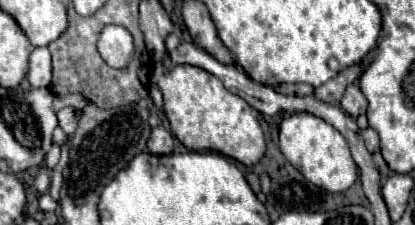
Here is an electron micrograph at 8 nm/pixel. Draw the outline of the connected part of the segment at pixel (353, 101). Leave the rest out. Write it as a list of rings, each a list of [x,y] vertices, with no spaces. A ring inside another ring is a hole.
[[[348,85],[348,91],[346,91],[344,99],[340,101],[340,105],[342,105],[342,109],[344,109],[346,113],[350,113],[354,119],[356,119],[358,115],[364,115],[366,109],[368,109],[368,101],[366,101],[366,97],[362,95],[362,91],[360,91],[358,85]]]

